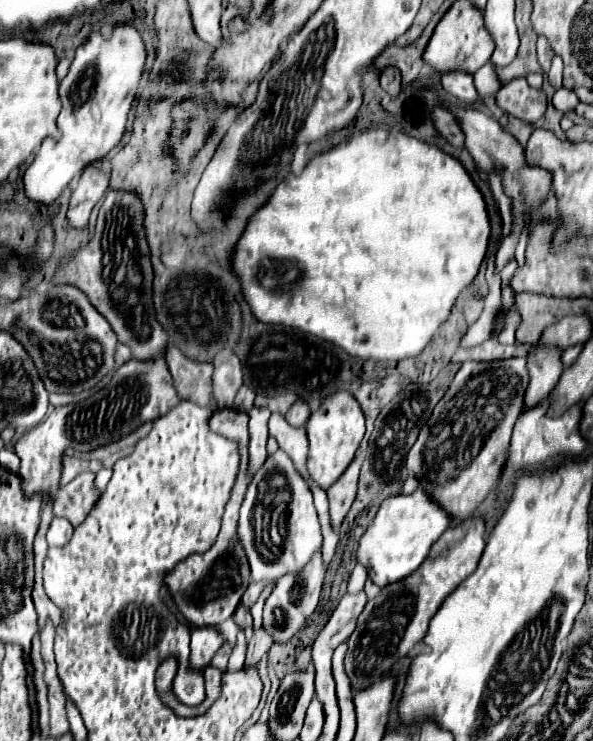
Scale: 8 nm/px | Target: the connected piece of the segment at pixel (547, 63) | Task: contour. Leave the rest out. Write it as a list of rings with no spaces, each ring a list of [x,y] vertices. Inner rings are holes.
[[[537,37],[537,59],[539,59],[539,63],[541,63],[541,67],[543,67],[545,73],[547,73],[549,67],[551,67],[551,59],[553,59],[553,55],[555,55],[555,53],[551,51],[547,39]]]

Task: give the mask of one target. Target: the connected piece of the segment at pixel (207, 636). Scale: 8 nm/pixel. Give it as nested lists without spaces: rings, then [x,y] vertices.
[[[215,627],[195,629],[191,635],[191,665],[195,669],[205,667],[221,645],[225,645],[225,635]]]

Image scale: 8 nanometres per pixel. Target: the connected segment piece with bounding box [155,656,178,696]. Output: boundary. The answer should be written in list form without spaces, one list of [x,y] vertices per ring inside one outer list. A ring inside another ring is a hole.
[[[169,657],[166,659],[157,669],[156,672],[156,689],[160,696],[160,690],[164,690],[164,684],[172,683],[172,678],[177,669],[178,663],[175,657]]]

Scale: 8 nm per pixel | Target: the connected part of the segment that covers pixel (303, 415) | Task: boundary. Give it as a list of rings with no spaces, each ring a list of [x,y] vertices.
[[[297,399],[293,405],[291,405],[291,409],[287,411],[287,421],[289,421],[289,425],[293,425],[293,427],[303,427],[305,423],[307,423],[307,419],[309,419],[309,405],[307,405],[307,401],[305,399]]]

